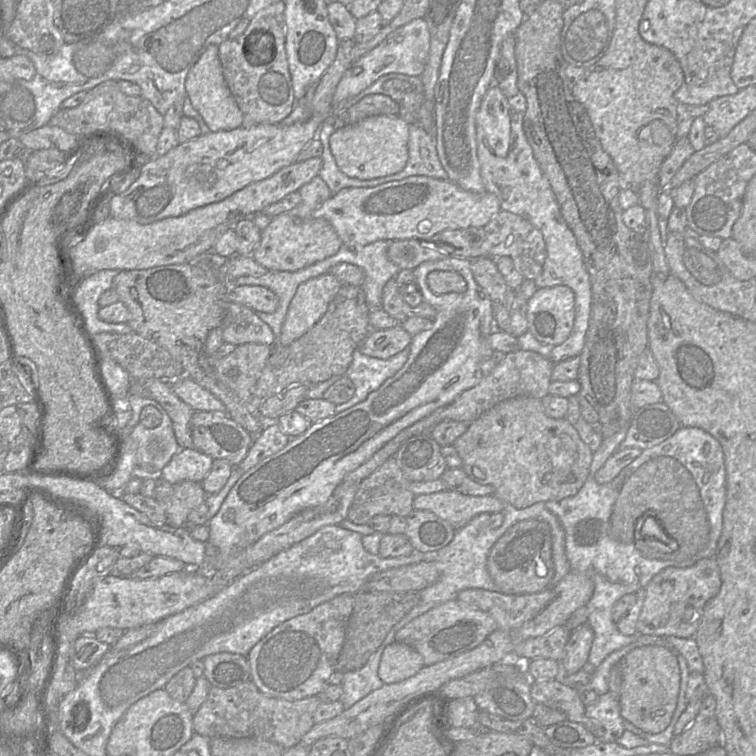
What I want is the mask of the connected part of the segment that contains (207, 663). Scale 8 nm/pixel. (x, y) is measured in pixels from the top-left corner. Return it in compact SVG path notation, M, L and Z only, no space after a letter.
M230 652L211 654L203 658L204 677L211 686L230 688L251 678L246 656Z

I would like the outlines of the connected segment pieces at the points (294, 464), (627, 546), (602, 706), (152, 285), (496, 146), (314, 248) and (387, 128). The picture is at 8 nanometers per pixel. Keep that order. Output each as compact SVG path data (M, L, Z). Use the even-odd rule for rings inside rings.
M450 257L436 261L426 261L420 264L413 270L413 274L417 280L417 283L421 289L421 293L423 296L423 301L430 304L436 311L436 316L432 320L432 325L429 329L424 330L415 336L412 337L411 344L409 346L410 353L408 359L404 366L398 370L393 376L386 379L382 385L371 392L367 398L352 406L351 408L344 410L340 413L336 413L334 416L324 418L317 422L311 424L311 426L304 432L303 434L293 437L290 439L288 444L278 451L277 453L263 459L257 465L246 471L239 480L235 483L235 485L229 491L227 497L222 503L217 514L210 518L207 526L209 528L209 539L208 543L220 554L220 555L232 555L249 545L256 542L259 538L261 538L264 534L280 527L282 524L287 522L294 515L308 509L316 508L324 504L335 492L338 486L343 482L344 477L350 473L351 471L357 469L360 465L369 460L375 452L377 452L381 447L383 447L388 441L394 438L400 431L411 426L415 422L421 420L422 418L428 416L436 409L450 404L453 402L461 393L464 391L476 386L480 383L482 379L484 379L487 375L489 375L493 369L497 366L499 362L497 362L493 358L493 349L489 345L489 337L495 331L495 319L493 313L492 302L486 293L486 291L476 282L474 279L473 272L471 270L471 260L466 258L458 258L458 257ZM432 271L450 271L456 272L461 275L467 283L467 289L464 293L456 293L450 292L445 294L435 294L433 293L428 285L427 285L427 276Z
M682 426L667 440L643 450L611 482L599 484L594 477L589 477L577 494L544 504L564 529L565 552L571 572L585 575L594 583L593 595L586 604L586 624L594 632L587 668L595 669L609 654L637 638L638 634L621 634L612 619L614 605L621 597L645 589L653 577L666 568L688 568L702 559L715 557L722 534L726 504L723 448L707 431L698 427ZM643 537L656 542L644 544Z
M609 691L598 695L595 702L586 706L585 715L603 729L603 736L599 742L616 742L625 731L618 698Z
M180 263L149 269L119 271L111 288L129 310L128 324L134 332L167 350L182 364L185 377L191 378L218 398L224 404L227 415L251 435L257 435L261 432L266 421L255 413L250 406L241 402L238 396L218 379L212 362L210 362L210 357L204 352L204 344L208 334L212 329L222 326L226 314L225 282L192 263Z
M498 86L487 90L484 94L478 112L476 114L476 140L477 155L480 163L480 175L486 191L498 197L500 208L503 211L512 212L526 218L533 226L539 229L546 245L546 259L541 274L534 280L537 288L547 288L557 285L565 285L571 288L575 295L575 320L570 336L562 344L552 348L549 359L555 364L580 356L589 328L592 306L592 287L590 276L584 263L584 257L577 240L564 220L556 196L549 181L544 176L533 150L527 141L523 129L523 115L517 113L509 104L509 99L502 93Z
M316 176L304 184L299 192L301 203L291 211L272 218L271 223L262 230L261 240L251 255L268 271L294 272L303 269L335 255L342 246L342 241L332 225L324 218L313 217L313 213L333 196L327 184Z
M371 116L335 130L329 138L330 151L341 172L358 180L372 180L400 172L408 160L410 125L400 116Z

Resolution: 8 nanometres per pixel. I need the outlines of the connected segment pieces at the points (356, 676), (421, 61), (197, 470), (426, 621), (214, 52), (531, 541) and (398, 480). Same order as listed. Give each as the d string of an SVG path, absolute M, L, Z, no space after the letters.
M376 650L361 669L343 674L341 685L343 693L339 701L345 709L350 708L357 701L384 685L378 675L381 656L382 654Z
M424 18L414 19L399 27L372 50L353 62L345 71L333 95L333 108L360 94L384 75L399 73L409 76L421 76L429 55L429 48L430 34Z
M196 448L180 449L162 469L160 479L173 485L181 481L201 482L211 470L214 459Z
M456 599L438 605L409 622L396 633L395 642L413 647L423 657L424 665L429 666L474 649L496 629L497 623L489 614Z
M210 45L189 70L185 90L192 106L199 112L211 132L229 131L242 126L243 112L236 103L223 75L218 45Z
M524 520L512 526L491 548L487 558L487 569L498 592L503 594L534 594L552 588L552 536L547 523Z
M395 458L387 459L378 469L359 483L347 519L354 524L363 525L377 515L406 517L414 510L413 500L415 496L410 490L410 483L403 475Z

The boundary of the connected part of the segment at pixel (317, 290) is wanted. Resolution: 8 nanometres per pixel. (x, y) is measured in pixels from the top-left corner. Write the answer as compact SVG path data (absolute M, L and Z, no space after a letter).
M329 273L302 283L291 300L277 343L288 346L307 333L325 314L343 286Z

